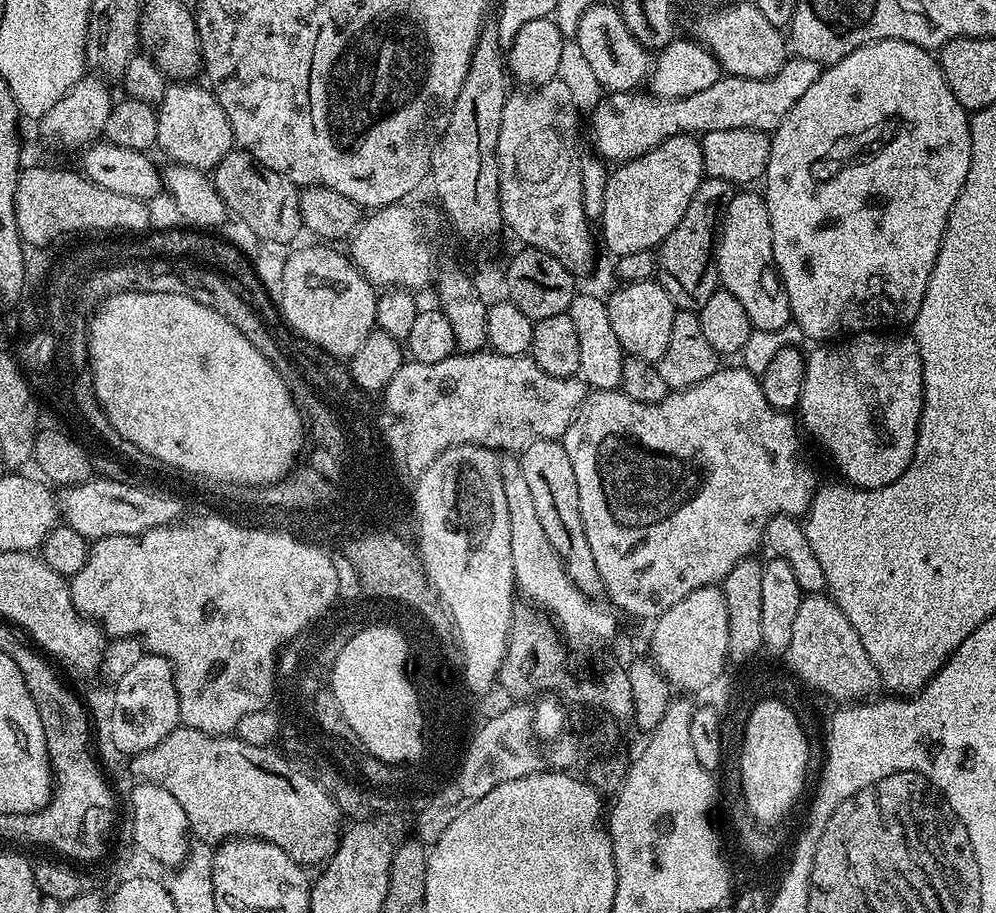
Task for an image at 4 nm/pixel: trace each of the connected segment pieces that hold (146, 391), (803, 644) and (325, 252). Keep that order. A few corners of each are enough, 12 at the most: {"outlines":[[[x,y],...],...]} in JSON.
{"outlines":[[[116,296],[94,386],[128,440],[270,485],[301,411],[220,315]],[[808,594],[786,661],[836,702],[882,685],[862,638],[828,594]],[[324,242],[293,247],[278,311],[351,358],[376,328],[377,289]]]}

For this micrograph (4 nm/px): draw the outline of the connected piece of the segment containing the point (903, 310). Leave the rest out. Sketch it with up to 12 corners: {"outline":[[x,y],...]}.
{"outline":[[929,49],[827,65],[771,133],[812,342],[916,321],[972,157]]}

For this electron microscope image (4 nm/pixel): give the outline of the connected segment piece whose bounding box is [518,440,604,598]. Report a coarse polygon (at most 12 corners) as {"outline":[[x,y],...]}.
{"outline":[[560,440],[519,453],[538,523],[568,577],[604,592]]}

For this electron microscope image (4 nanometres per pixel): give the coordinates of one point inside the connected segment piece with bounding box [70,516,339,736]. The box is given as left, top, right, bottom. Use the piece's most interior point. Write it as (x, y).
(215, 601)

